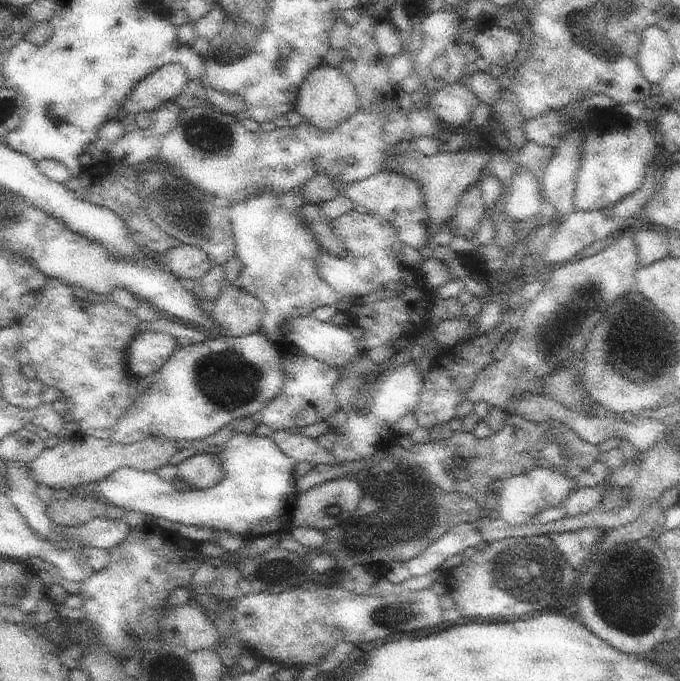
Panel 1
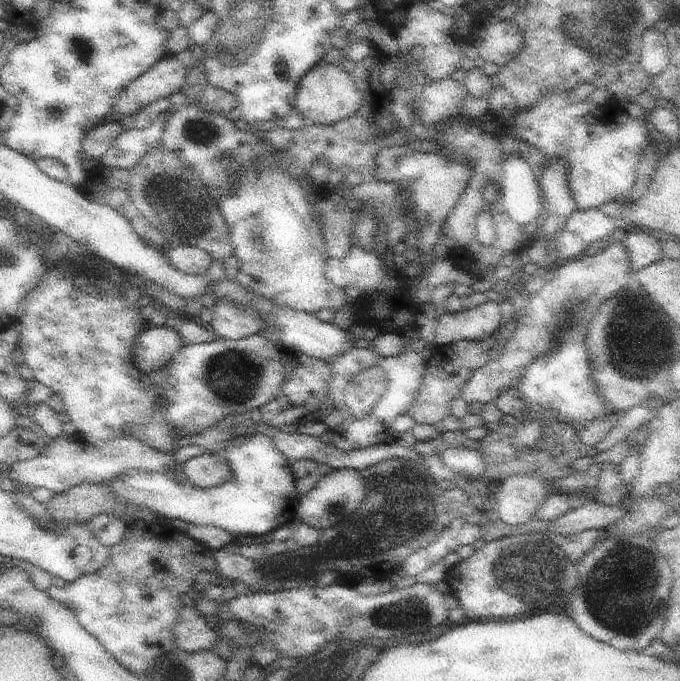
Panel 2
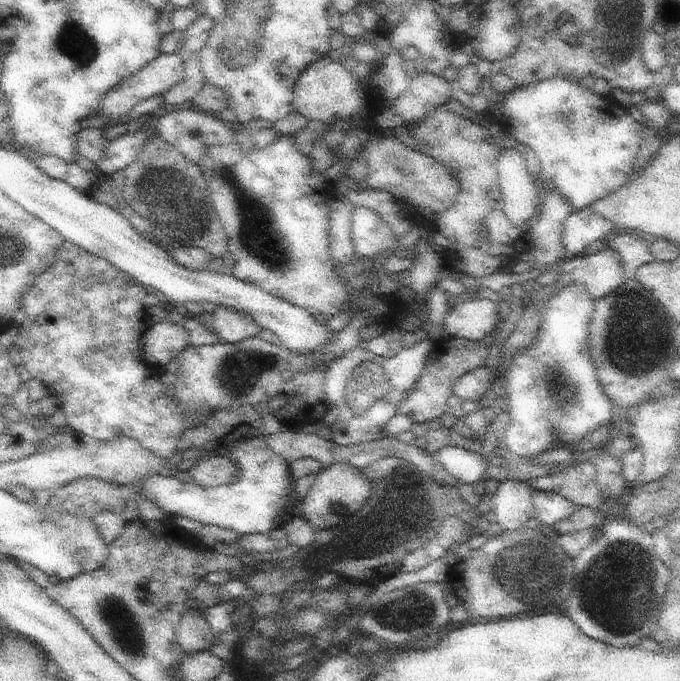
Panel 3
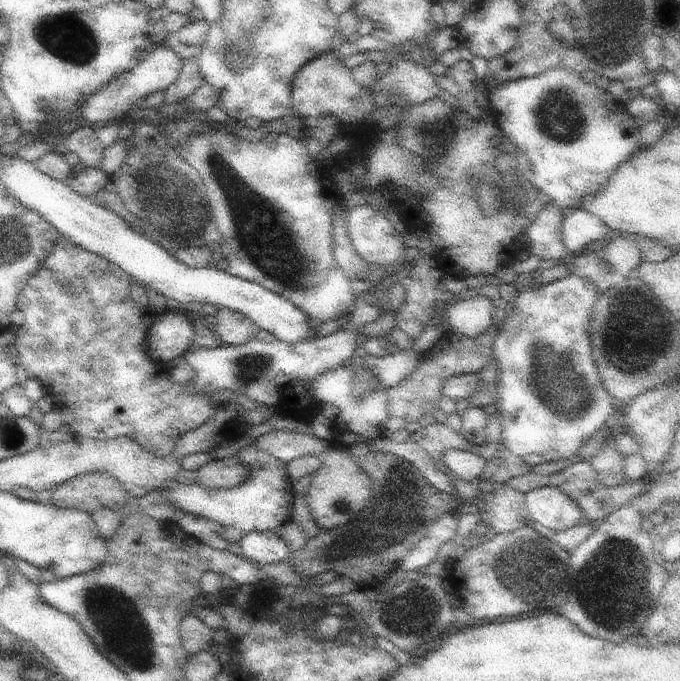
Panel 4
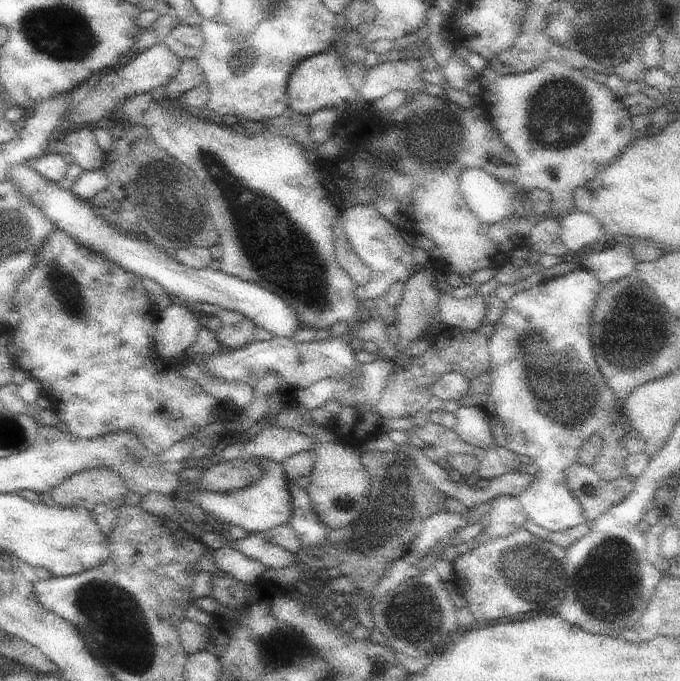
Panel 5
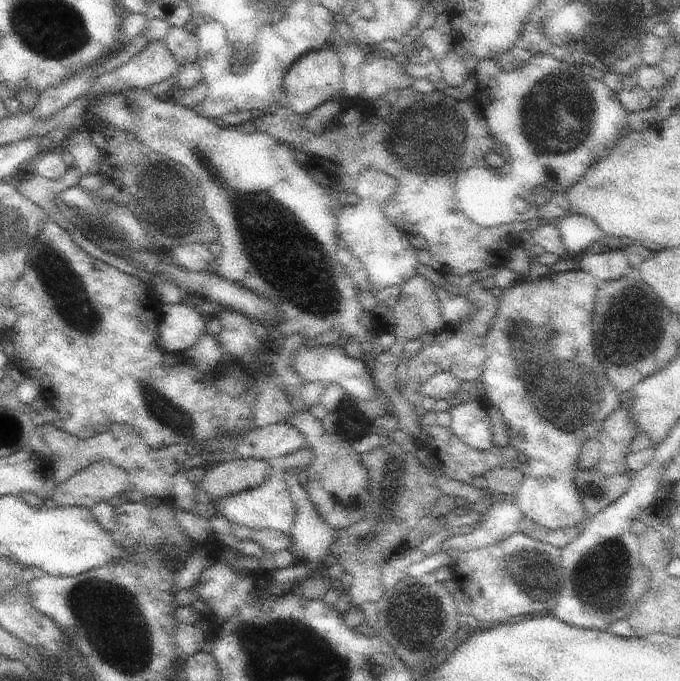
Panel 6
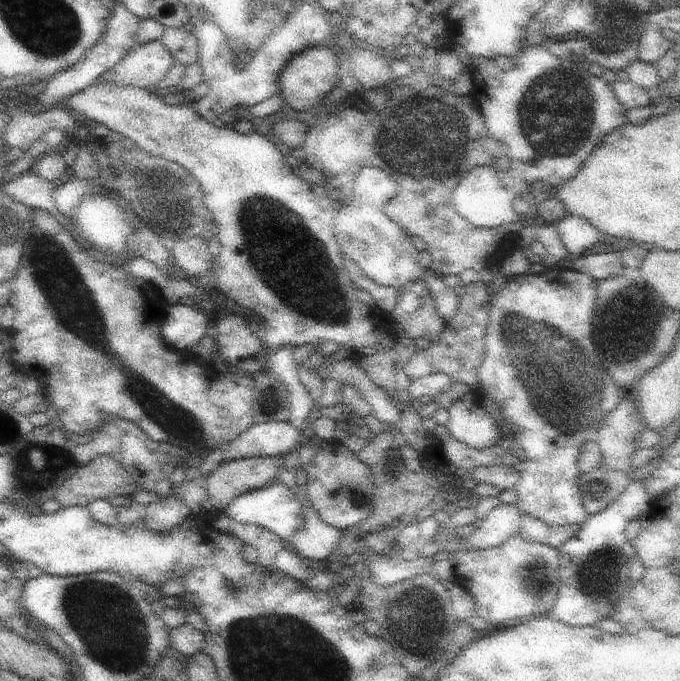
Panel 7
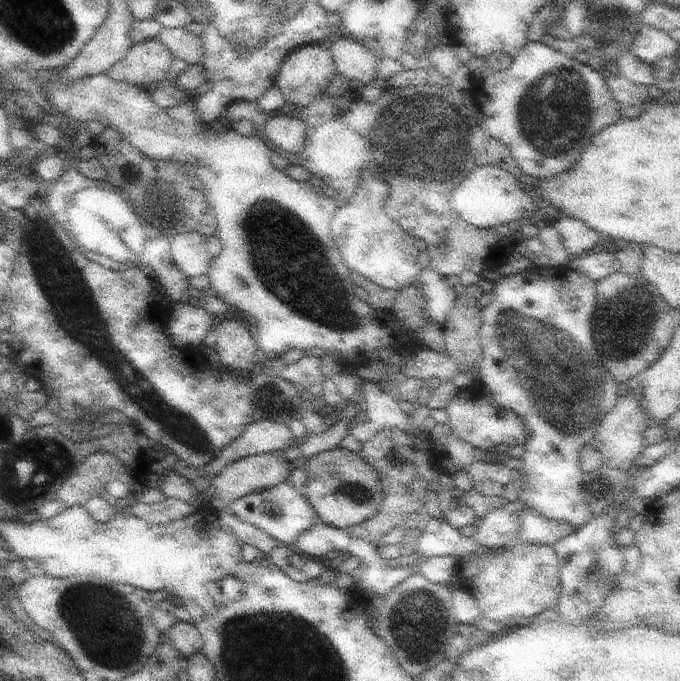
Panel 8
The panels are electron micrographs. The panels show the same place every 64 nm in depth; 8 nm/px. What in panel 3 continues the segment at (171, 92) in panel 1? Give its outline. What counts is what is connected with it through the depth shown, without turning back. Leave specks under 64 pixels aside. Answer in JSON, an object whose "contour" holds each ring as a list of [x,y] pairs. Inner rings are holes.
{"contour":[[[160,53],[147,66],[144,66],[138,73],[122,80],[115,88],[109,90],[101,101],[97,110],[99,117],[111,117],[114,122],[126,121],[131,115],[131,110],[142,100],[146,100],[154,95],[165,95],[179,84],[184,77],[183,59],[178,53]]]}

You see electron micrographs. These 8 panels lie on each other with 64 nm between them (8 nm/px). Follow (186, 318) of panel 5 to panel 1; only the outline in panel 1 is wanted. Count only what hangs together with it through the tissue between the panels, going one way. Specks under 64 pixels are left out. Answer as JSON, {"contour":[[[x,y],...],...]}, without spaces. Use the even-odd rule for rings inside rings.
{"contour":[[[139,331],[128,348],[129,372],[145,384],[150,376],[160,371],[178,348],[173,335]]]}

